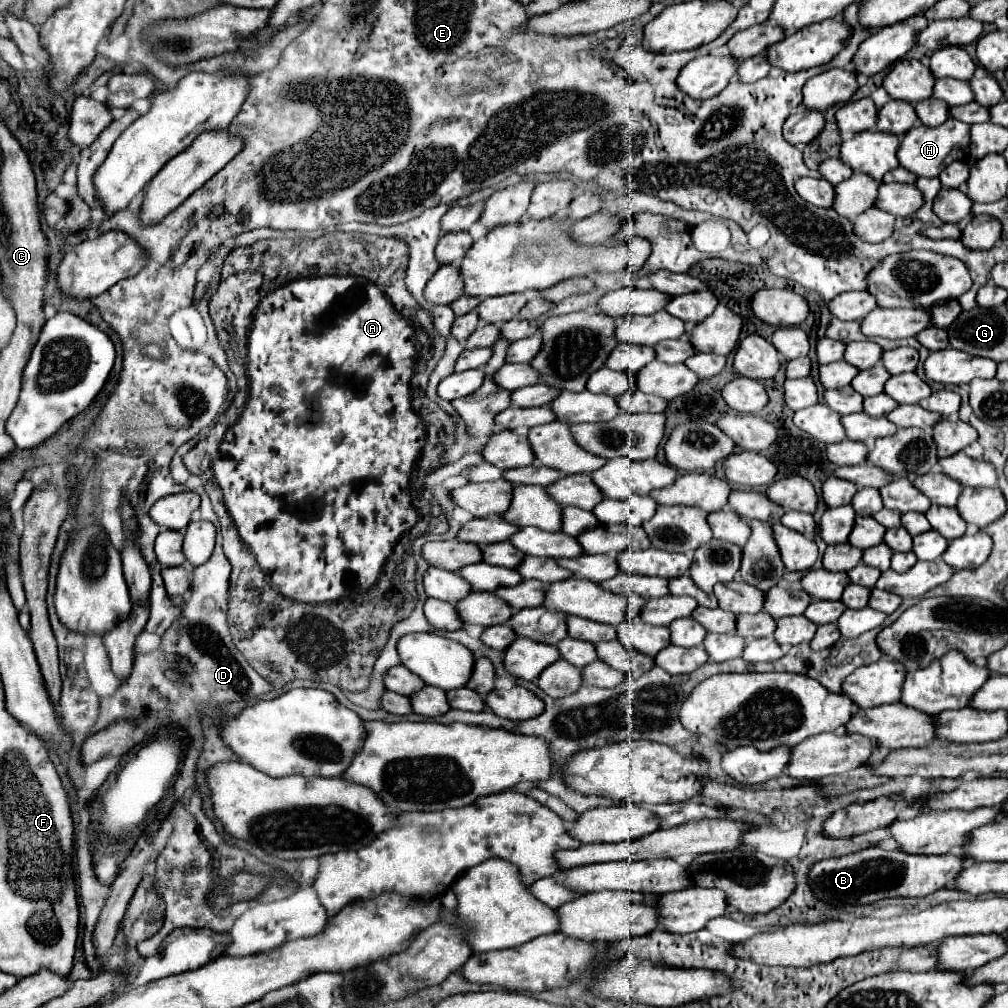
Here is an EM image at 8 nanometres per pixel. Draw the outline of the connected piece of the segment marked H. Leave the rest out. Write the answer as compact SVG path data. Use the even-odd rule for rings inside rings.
M947 119L941 127L913 127L905 133L899 147L899 165L913 171L919 177L937 177L953 159L963 159L969 155L969 129L971 125L959 119Z

